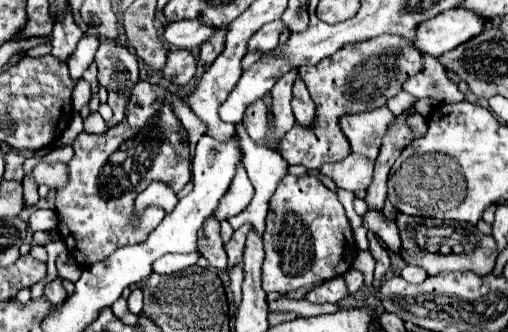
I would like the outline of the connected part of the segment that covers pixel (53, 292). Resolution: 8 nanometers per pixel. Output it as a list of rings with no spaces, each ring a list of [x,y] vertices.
[[[54,280],[54,282],[46,284],[46,288],[44,288],[44,298],[52,304],[62,304],[62,300],[66,300],[66,296],[68,296],[68,292],[64,290],[60,280]]]

